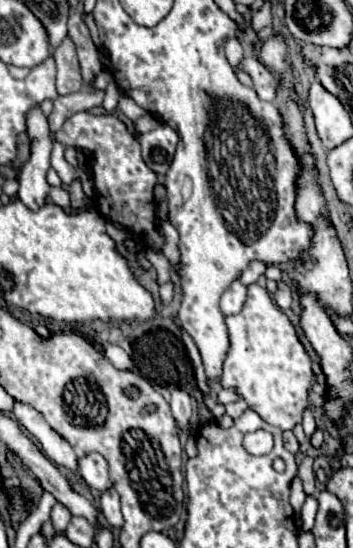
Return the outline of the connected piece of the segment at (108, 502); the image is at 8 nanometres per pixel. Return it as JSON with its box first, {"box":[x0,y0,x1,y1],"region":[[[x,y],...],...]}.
{"box":[100,489,124,529],"region":[[[108,489],[100,495],[100,509],[112,527],[118,527],[118,529],[122,527],[124,519],[122,519],[122,511],[120,511],[120,495],[116,489]]]}

